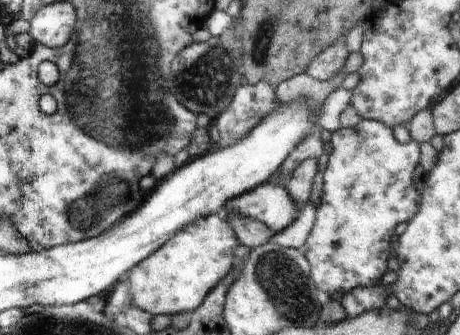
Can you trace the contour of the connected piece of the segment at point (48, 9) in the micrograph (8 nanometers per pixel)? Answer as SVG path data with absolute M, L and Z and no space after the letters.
M70 1L41 5L29 22L29 35L35 43L60 48L76 32L76 13Z

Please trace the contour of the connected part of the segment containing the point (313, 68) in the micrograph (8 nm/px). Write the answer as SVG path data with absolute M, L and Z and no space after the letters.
M342 36L338 38L338 42L332 42L326 50L322 51L322 54L318 54L314 60L307 63L307 69L304 72L316 80L326 82L344 68L348 55L346 36Z

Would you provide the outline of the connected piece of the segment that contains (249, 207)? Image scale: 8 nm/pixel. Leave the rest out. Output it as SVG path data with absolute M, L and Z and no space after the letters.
M266 183L232 198L225 203L224 210L234 216L263 222L274 233L288 228L299 213L288 190Z

